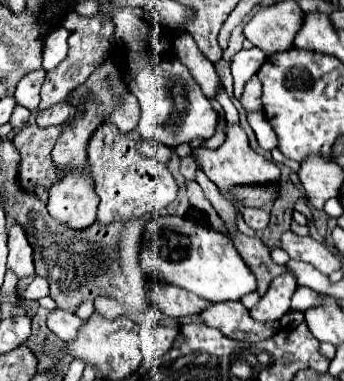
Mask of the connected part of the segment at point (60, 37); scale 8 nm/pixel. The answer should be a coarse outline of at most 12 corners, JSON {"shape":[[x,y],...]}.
{"shape":[[50,30],[43,41],[43,69],[48,72],[68,52],[68,30]]}

